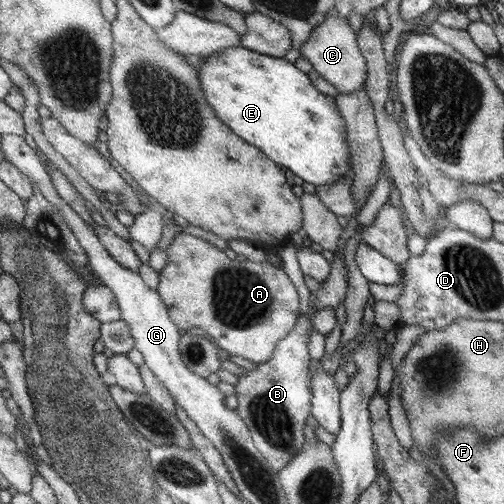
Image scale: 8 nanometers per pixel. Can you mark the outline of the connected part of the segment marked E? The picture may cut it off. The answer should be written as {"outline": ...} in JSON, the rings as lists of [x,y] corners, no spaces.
{"outline":[[[240,45],[208,56],[199,66],[201,68],[197,68],[200,70],[200,86],[219,118],[240,138],[259,147],[277,165],[290,169],[304,182],[310,182],[316,188],[342,180],[348,173],[348,167],[353,167],[352,150],[348,144],[348,126],[338,110],[335,98],[320,94],[312,86],[306,73],[300,72],[294,64],[283,58],[273,58],[247,50]]]}

